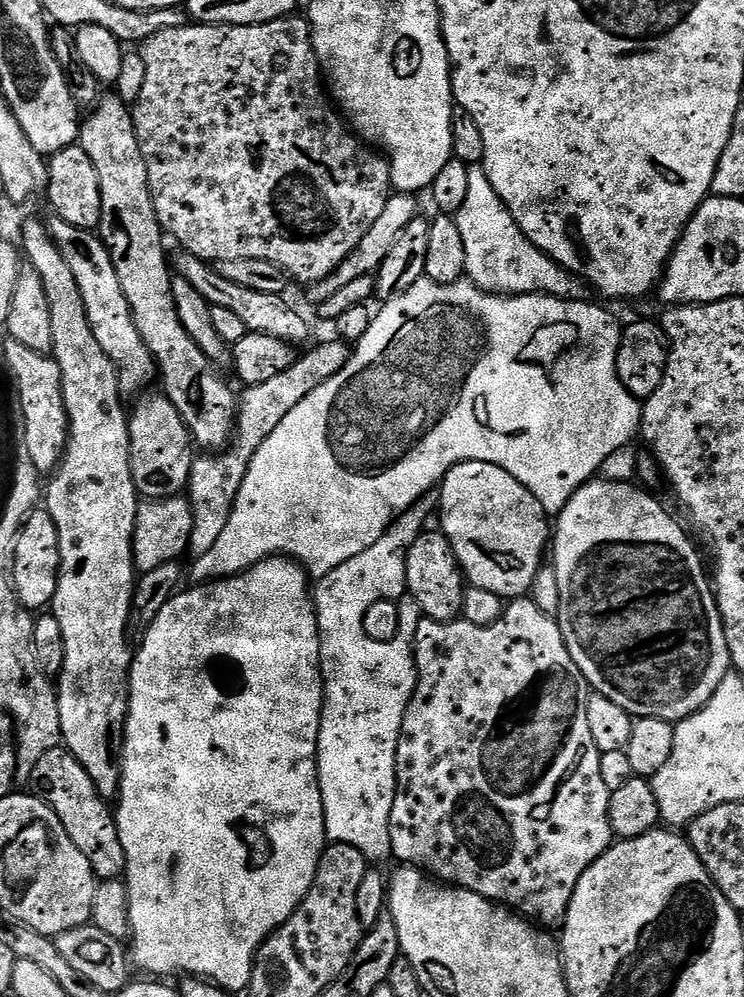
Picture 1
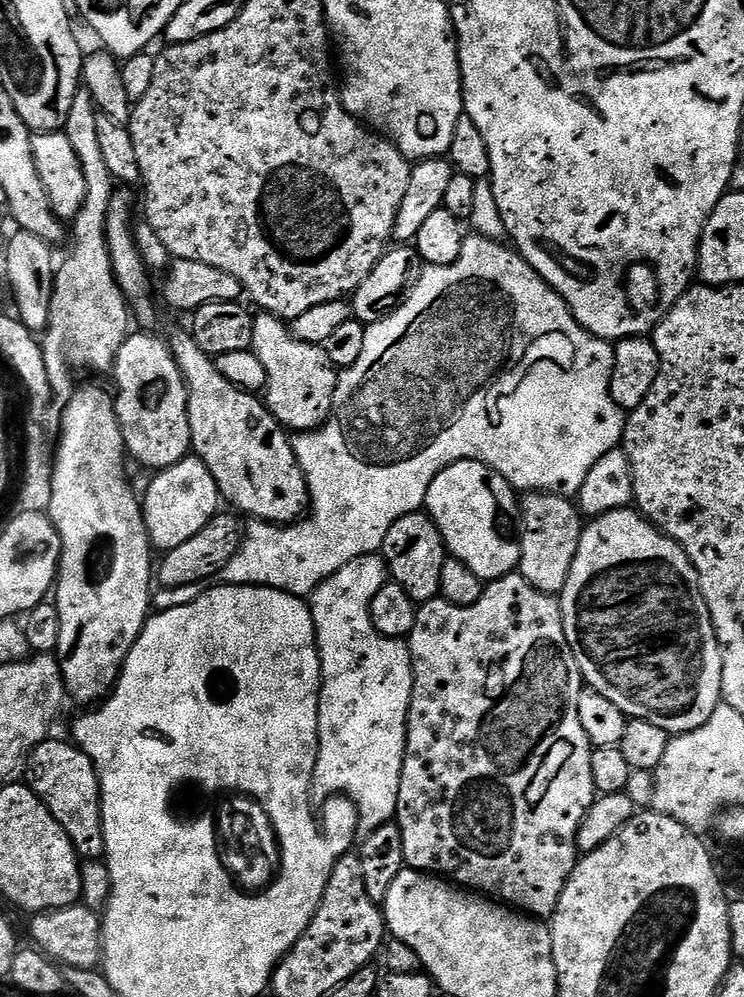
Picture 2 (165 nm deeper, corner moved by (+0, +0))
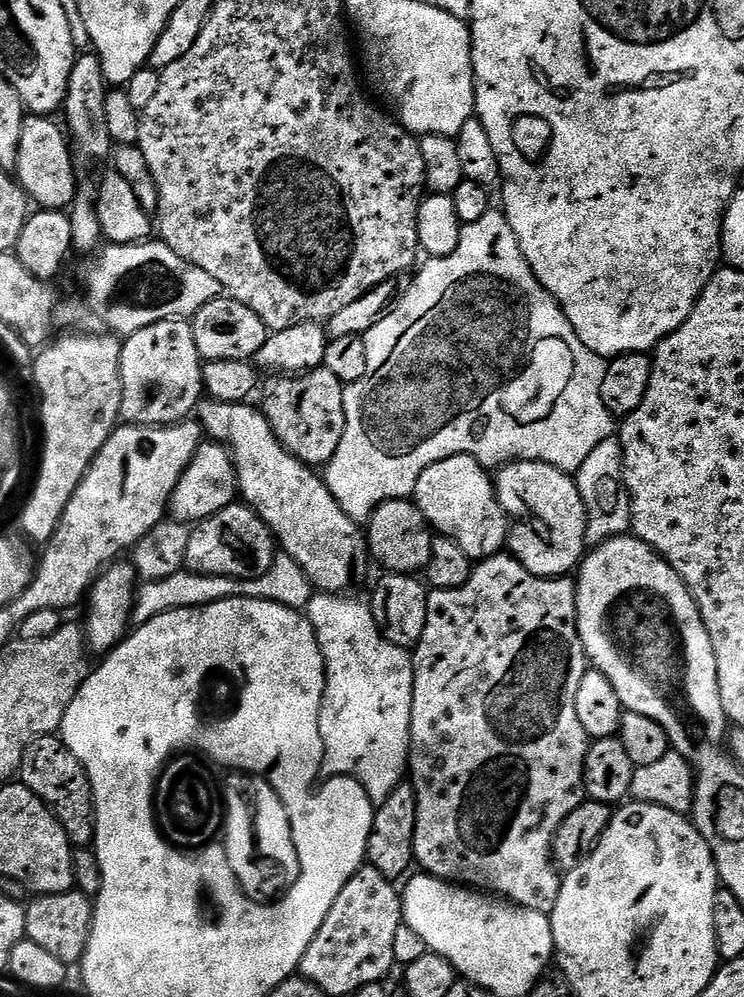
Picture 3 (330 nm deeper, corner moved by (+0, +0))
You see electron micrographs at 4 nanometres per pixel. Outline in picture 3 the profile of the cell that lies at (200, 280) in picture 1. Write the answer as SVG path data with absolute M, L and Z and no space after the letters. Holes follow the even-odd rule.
M326 367L315 368L314 371L305 372L295 378L284 374L269 380L272 381L269 382L268 389L267 384L263 389L262 411L284 449L306 465L329 464L346 430L345 385L338 378L334 378L334 374L330 374Z

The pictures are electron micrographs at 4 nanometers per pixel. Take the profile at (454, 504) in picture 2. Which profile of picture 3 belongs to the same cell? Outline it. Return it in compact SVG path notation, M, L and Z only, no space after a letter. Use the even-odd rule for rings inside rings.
M451 456L426 466L416 483L414 502L433 529L456 540L473 562L503 553L509 543L510 521L496 497L493 477L473 456Z

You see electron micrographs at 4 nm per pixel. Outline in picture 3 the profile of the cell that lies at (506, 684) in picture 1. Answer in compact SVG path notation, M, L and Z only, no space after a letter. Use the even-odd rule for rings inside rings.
M497 554L489 556L487 560L481 560L475 565L466 582L466 586L454 590L432 590L428 593L428 613L426 614L426 630L422 630L422 638L417 642L412 652L412 665L414 666L414 702L412 703L412 717L410 718L410 750L408 751L408 767L410 783L416 792L416 829L414 830L414 850L416 851L415 863L421 864L423 871L429 876L436 876L440 880L455 882L461 886L471 886L476 890L483 890L488 894L495 894L513 904L520 904L523 908L538 910L539 912L552 913L558 902L560 893L561 873L558 871L552 859L552 840L556 836L558 826L582 803L584 790L584 759L590 747L590 738L586 730L582 730L582 722L578 722L578 709L574 707L574 698L578 698L578 686L582 678L590 670L588 655L584 653L584 647L578 634L576 625L576 582L568 576L535 576L526 570L511 554Z

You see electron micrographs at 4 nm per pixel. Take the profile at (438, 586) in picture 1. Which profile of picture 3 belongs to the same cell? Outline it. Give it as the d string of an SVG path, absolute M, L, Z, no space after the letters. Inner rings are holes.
M411 499L387 500L379 504L366 524L368 550L373 561L384 567L383 571L398 576L410 576L425 571L430 562L434 529Z

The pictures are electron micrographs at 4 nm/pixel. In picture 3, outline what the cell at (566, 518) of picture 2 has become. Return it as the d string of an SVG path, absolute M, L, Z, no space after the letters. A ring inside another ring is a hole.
M518 460L495 473L496 497L510 521L510 552L535 576L568 576L586 555L588 515L575 479L537 460Z

